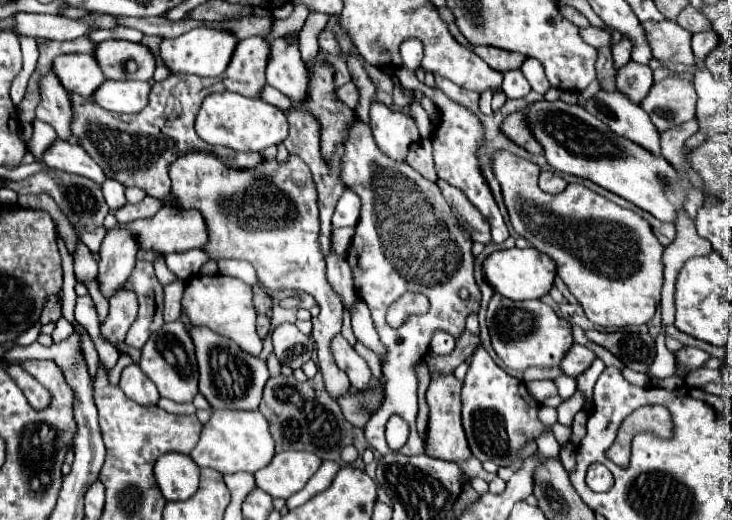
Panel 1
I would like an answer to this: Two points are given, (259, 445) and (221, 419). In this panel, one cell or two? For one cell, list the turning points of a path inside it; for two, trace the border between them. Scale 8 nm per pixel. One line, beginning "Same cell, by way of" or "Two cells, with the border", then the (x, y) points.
Same cell, by way of (244, 428)

